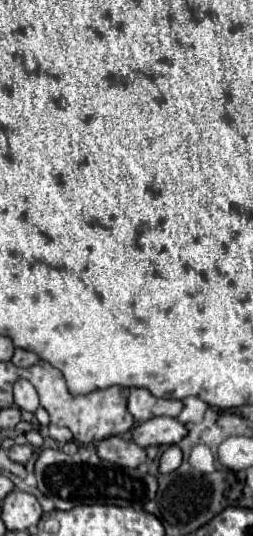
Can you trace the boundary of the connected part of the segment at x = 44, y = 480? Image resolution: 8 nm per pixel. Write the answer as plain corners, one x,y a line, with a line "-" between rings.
80,446
74,456
68,456
56,448
42,448
36,460
36,478
40,492
48,496
58,510
70,510
80,504
114,504
142,510
144,504
152,500
158,490
158,482
154,476
110,464
98,458
92,446

